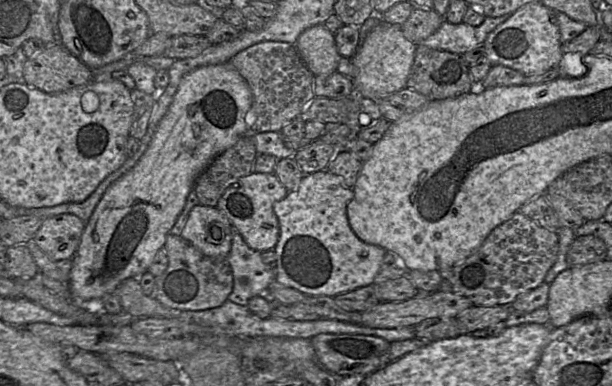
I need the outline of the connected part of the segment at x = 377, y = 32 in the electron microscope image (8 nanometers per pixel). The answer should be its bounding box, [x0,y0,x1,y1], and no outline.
[350,21,418,102]

